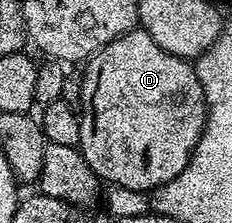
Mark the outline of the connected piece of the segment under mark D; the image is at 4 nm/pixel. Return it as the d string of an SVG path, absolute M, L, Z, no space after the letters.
M136 29L109 41L86 60L84 67L87 68L83 71L78 148L93 174L104 184L144 193L154 192L156 187L179 175L191 160L199 135L207 124L205 93L194 66L186 58L165 53L147 31Z

